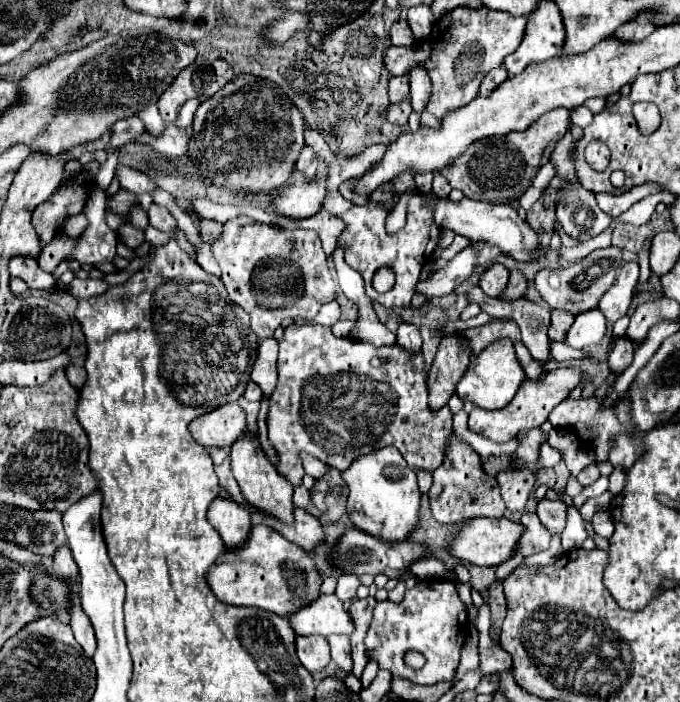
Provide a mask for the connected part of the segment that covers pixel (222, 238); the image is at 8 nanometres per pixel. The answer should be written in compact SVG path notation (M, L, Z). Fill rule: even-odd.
M241 215L241 217L235 217L235 219L223 223L223 233L211 243L211 251L223 271L221 281L227 287L229 299L249 313L251 329L257 333L259 339L273 337L273 331L279 325L283 325L283 321L287 321L287 319L305 317L307 321L311 321L325 303L329 303L337 297L337 283L333 281L331 271L327 267L327 255L321 247L321 239L313 229L293 229L293 231L277 229L273 225L265 225L265 223L259 223L259 221L253 221L245 215ZM261 281L275 281L275 287L283 289L285 299L283 299L281 307L263 307L261 305Z

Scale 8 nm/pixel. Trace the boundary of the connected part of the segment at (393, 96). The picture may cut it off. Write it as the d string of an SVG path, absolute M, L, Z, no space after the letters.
M409 75L389 79L389 101L399 103L409 95Z

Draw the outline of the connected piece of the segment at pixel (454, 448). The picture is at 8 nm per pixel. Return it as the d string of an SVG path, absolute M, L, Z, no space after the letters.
M451 433L445 459L433 471L433 485L429 491L431 511L439 523L455 523L474 517L503 517L505 503L499 493L499 483L495 477L489 477L481 467L481 457L473 451L473 447L461 441L455 433Z

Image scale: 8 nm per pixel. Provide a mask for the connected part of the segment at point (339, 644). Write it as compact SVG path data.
M329 635L327 637L331 645L331 659L345 671L351 671L353 661L351 661L351 647L349 647L349 637L347 635Z

